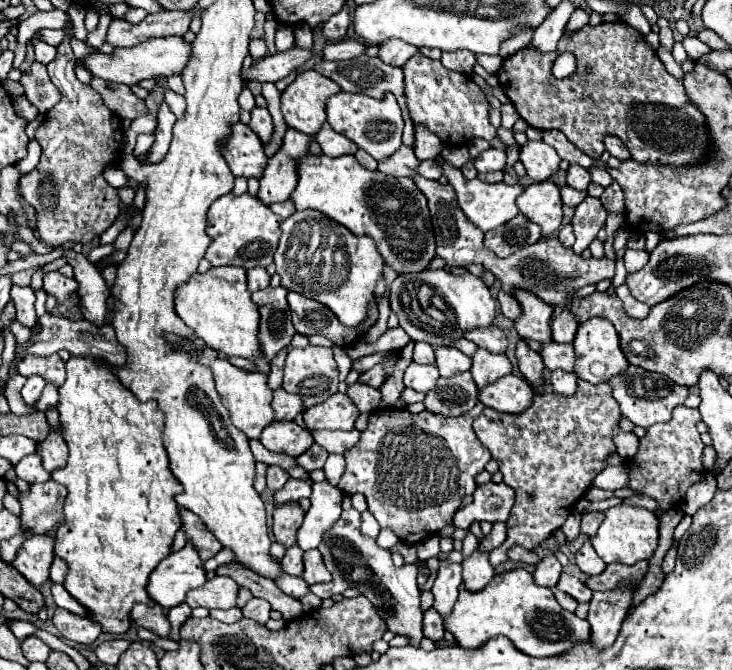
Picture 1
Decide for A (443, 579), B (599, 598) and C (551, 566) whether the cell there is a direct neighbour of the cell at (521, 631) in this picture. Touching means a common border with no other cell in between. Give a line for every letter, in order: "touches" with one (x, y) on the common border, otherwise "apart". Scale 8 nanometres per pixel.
A: touches (456, 602)
B: touches (589, 628)
C: touches (540, 585)

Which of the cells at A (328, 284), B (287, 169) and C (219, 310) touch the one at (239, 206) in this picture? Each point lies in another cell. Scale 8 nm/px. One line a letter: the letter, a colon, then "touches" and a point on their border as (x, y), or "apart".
A: touches (278, 241)
B: touches (262, 202)
C: touches (230, 265)

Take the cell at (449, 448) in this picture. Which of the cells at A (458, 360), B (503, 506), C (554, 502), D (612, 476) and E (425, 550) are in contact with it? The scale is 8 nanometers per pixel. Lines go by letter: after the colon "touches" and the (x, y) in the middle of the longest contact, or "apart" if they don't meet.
A: apart
B: touches (455, 513)
C: touches (477, 435)
D: apart
E: touches (426, 538)

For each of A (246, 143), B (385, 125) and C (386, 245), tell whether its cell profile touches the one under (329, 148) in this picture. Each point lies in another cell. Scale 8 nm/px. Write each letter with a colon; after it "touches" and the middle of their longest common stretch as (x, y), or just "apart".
A: apart
B: touches (342, 134)
C: touches (337, 155)

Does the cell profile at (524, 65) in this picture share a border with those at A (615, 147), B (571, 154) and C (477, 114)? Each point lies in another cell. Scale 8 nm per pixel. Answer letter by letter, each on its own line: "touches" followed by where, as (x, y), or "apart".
A: touches (620, 139)
B: touches (572, 143)
C: apart

